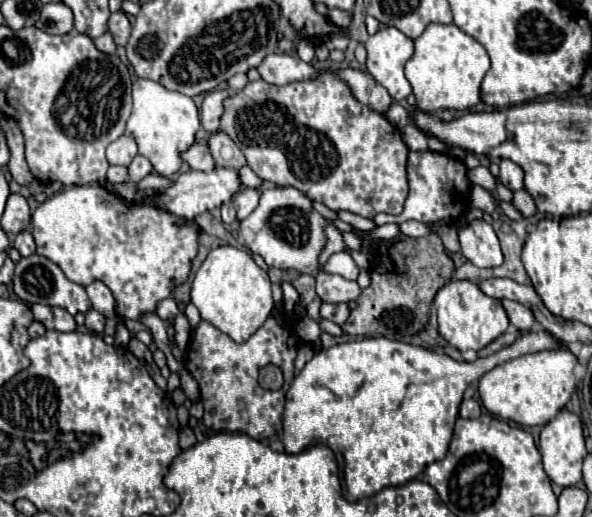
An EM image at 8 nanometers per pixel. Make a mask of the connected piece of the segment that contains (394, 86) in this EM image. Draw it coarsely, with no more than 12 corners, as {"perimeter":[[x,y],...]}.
{"perimeter":[[381,27],[365,43],[367,71],[395,101],[411,83],[413,41]]}

